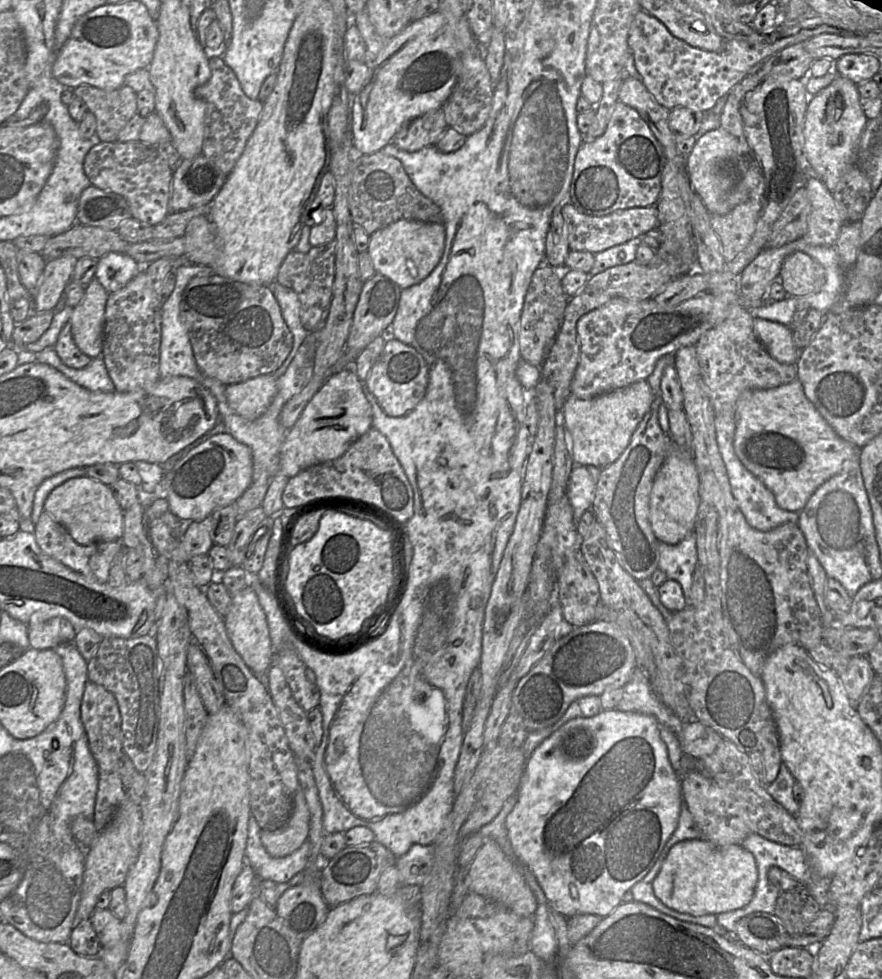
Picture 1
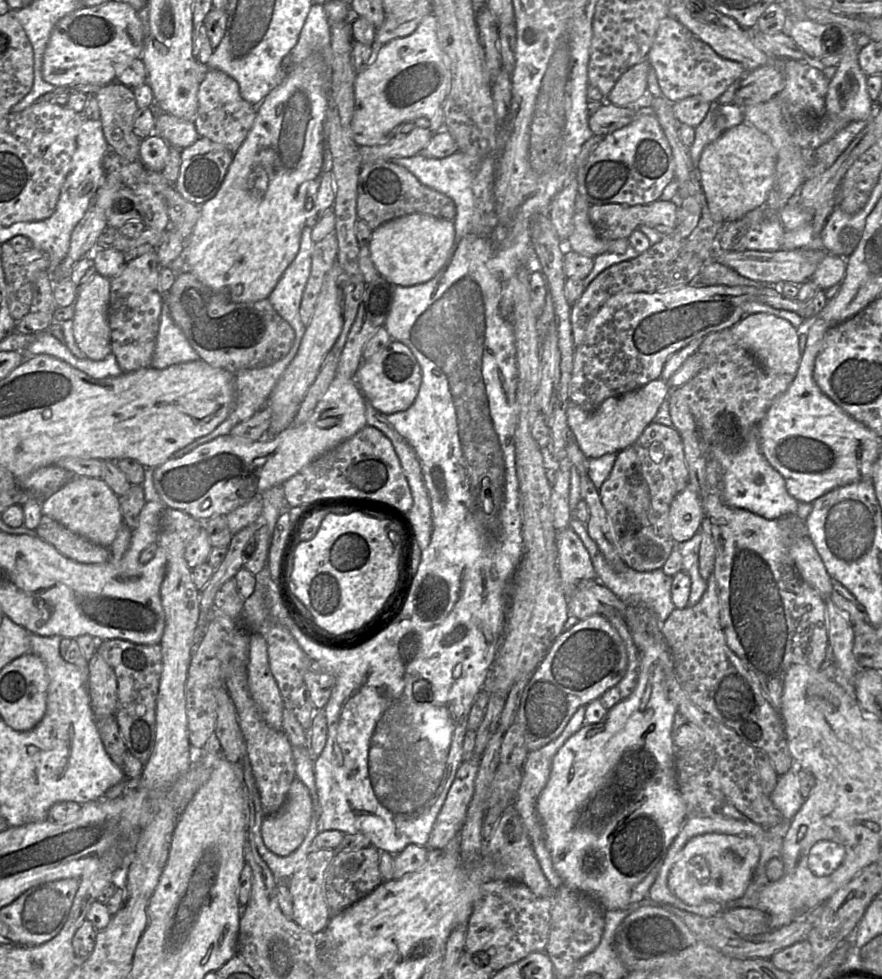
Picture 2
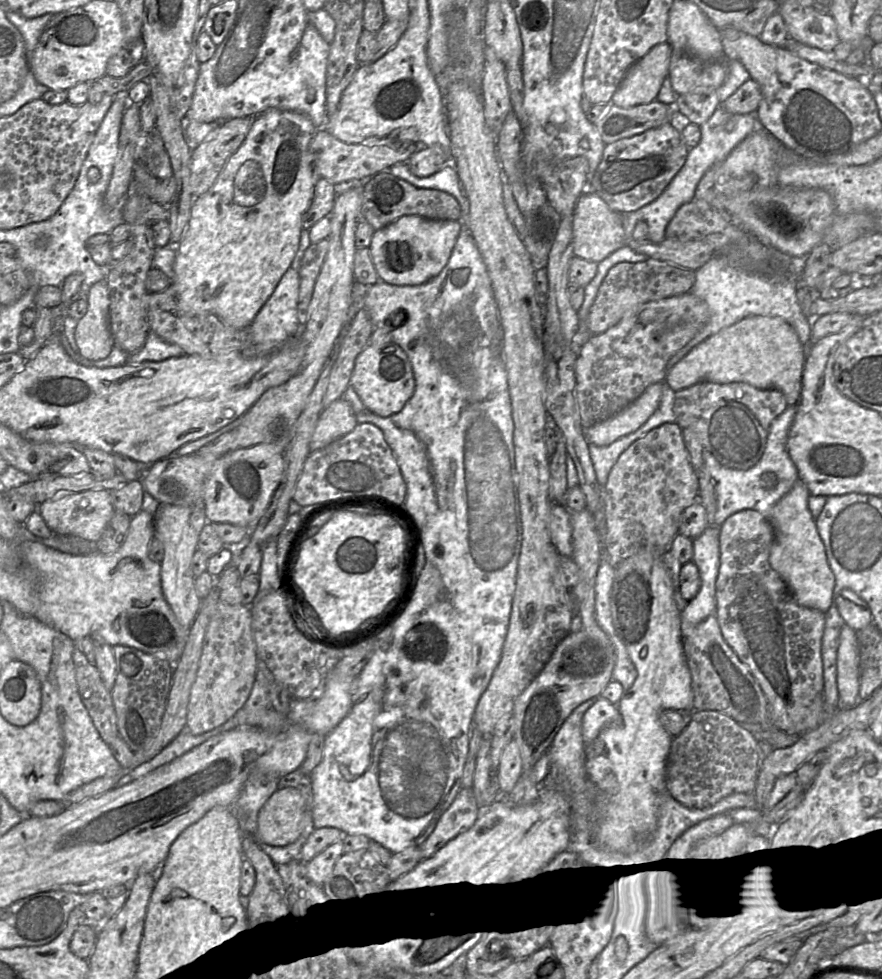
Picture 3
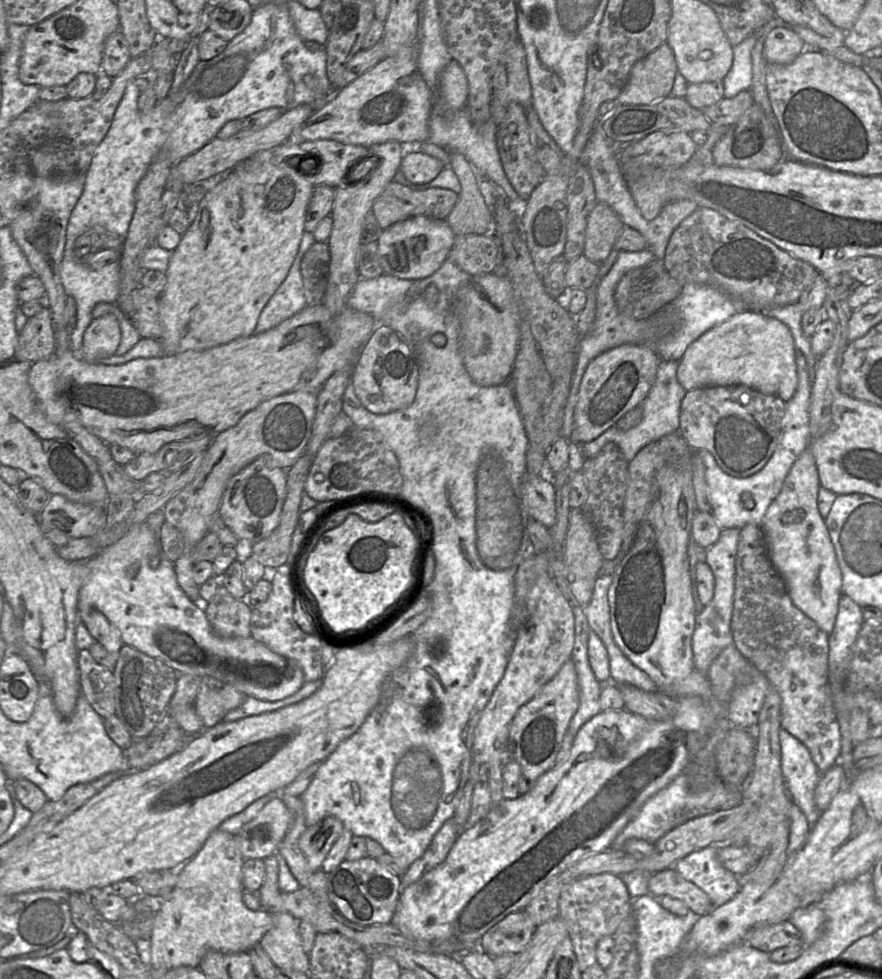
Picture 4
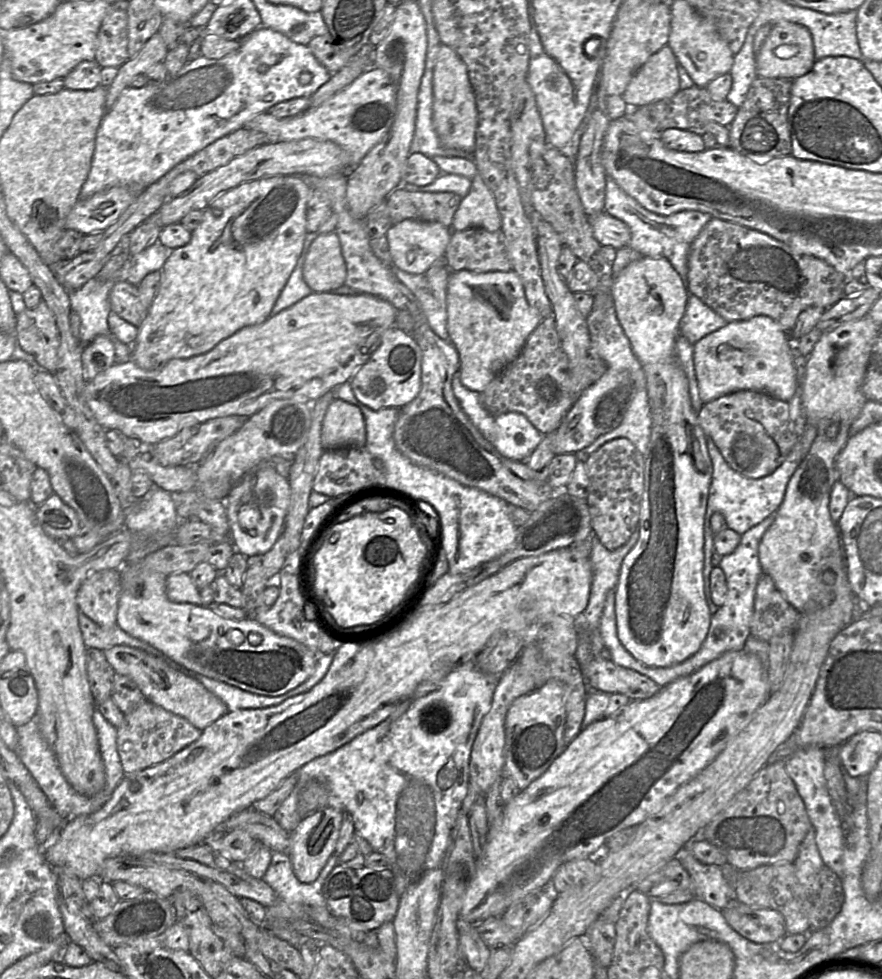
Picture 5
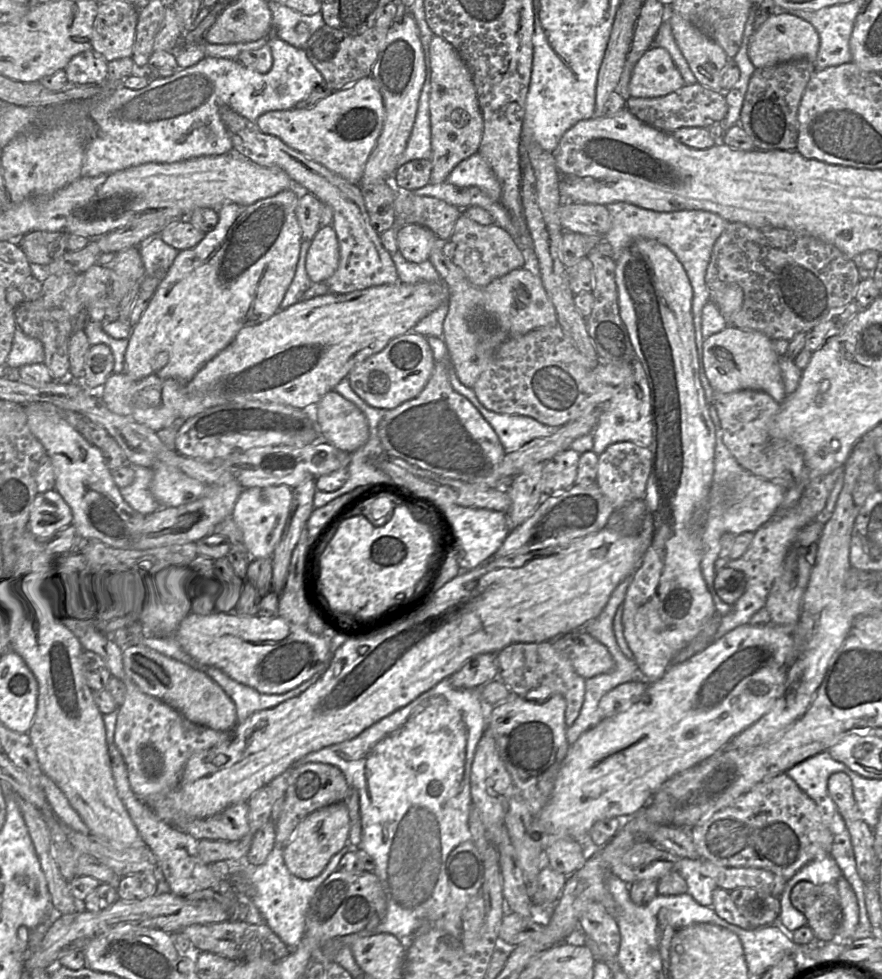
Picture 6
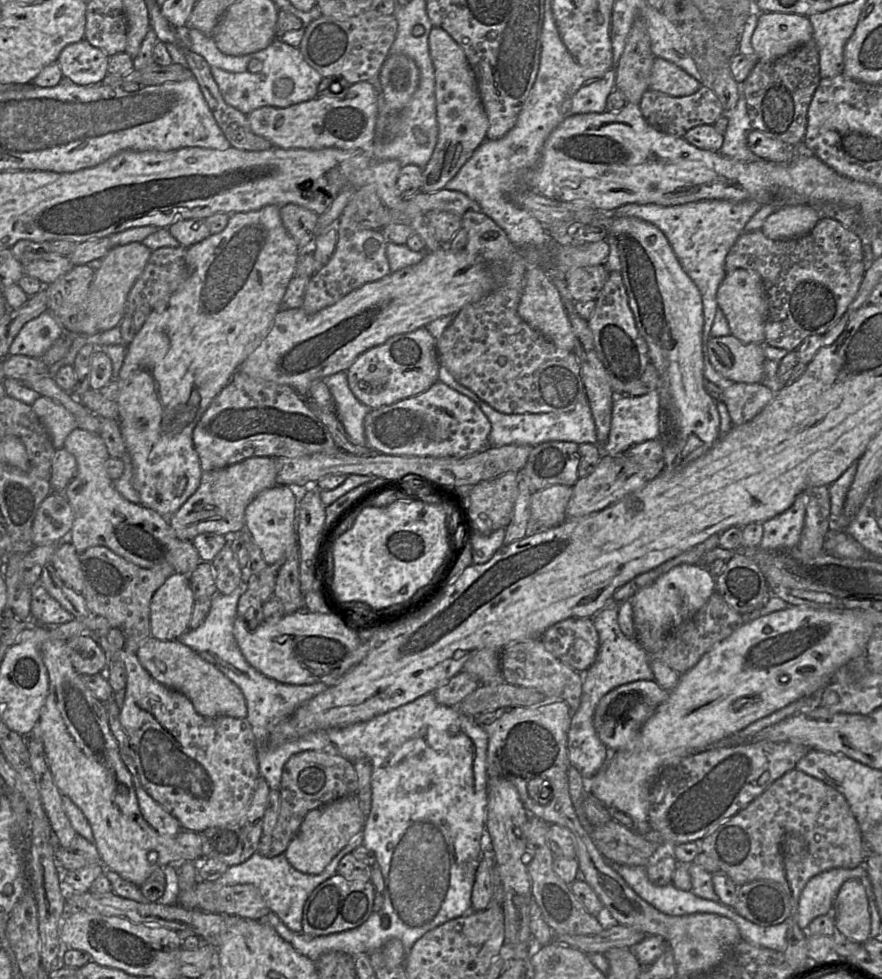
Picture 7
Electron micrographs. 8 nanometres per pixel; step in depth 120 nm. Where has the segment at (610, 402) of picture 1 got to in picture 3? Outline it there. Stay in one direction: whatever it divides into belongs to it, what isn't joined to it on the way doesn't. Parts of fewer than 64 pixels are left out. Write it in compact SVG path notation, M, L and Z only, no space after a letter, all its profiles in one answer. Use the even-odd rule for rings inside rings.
M661 382L649 385L637 399L619 412L584 429L587 442L606 446L636 431L655 412L660 403L661 394Z

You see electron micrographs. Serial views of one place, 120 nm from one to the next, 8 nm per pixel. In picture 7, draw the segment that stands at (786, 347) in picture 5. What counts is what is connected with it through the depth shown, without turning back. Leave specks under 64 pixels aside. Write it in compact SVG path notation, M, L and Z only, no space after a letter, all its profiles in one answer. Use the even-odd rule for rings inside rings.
M732 334L710 337L707 353L710 364L734 383L761 383L765 344L743 343Z

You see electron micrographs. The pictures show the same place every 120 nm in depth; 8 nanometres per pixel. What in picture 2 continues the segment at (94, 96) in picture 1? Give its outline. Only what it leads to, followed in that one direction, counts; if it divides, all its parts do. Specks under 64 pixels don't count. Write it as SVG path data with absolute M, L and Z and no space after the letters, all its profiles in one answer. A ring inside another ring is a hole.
M114 81L94 94L105 139L111 150L129 162L140 160L141 139L133 131L138 110L133 89Z

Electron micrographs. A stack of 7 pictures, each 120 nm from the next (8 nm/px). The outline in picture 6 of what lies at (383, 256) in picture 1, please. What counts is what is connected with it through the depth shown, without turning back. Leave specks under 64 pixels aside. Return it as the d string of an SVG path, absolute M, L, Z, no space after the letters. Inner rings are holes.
M409 224L397 228L398 252L411 263L429 260L432 249L439 244L437 236L420 225Z

